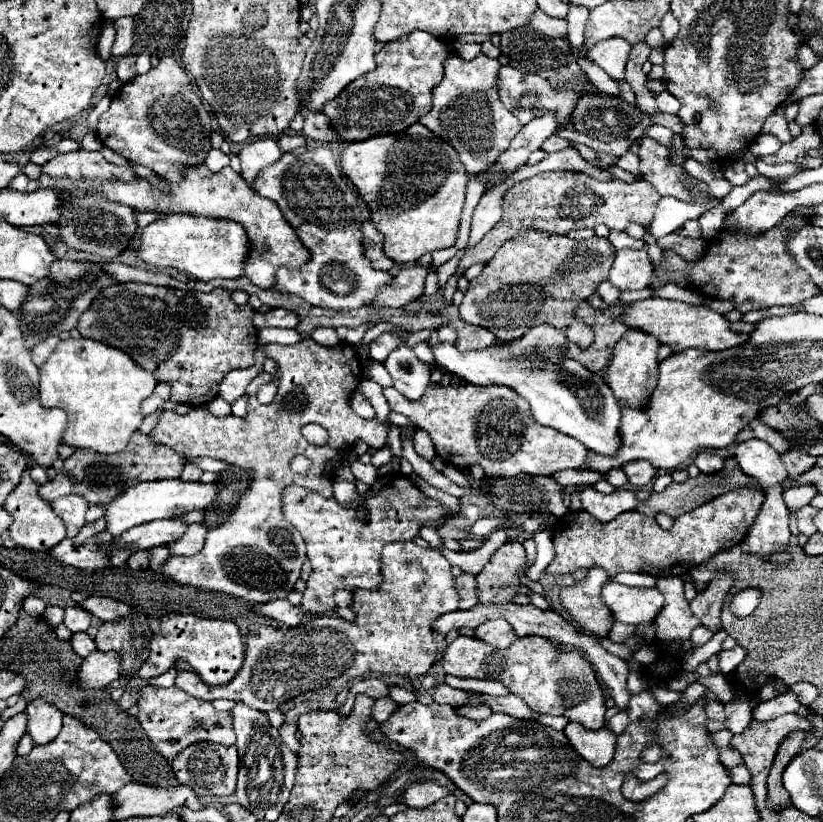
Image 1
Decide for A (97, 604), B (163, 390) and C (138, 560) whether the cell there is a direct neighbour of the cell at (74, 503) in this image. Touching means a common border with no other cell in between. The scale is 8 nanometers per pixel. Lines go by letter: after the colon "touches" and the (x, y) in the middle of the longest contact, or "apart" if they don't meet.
A: apart
B: apart
C: apart

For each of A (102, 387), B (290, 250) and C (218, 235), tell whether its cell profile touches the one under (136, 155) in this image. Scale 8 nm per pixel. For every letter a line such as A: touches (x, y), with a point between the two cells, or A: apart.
A: apart
B: touches (182, 172)
C: apart

